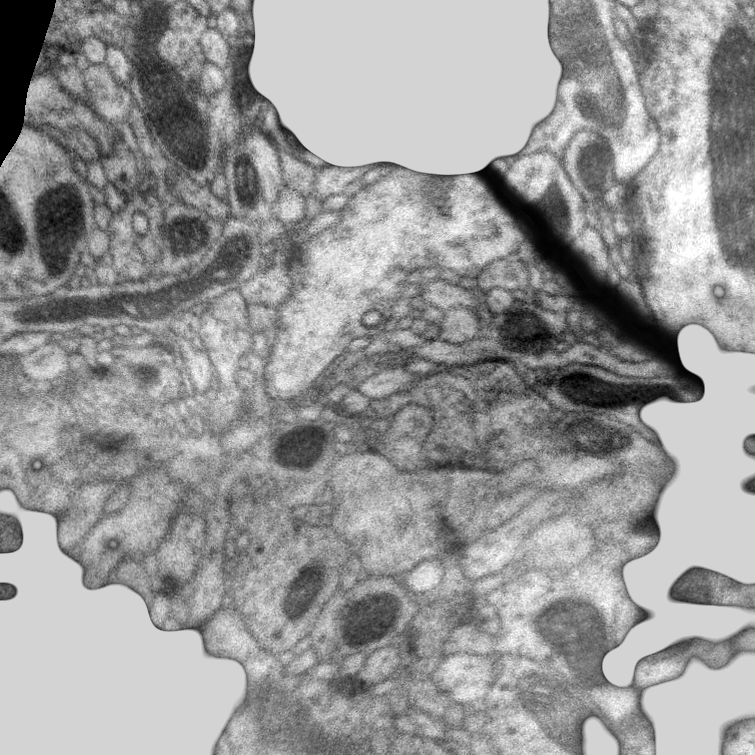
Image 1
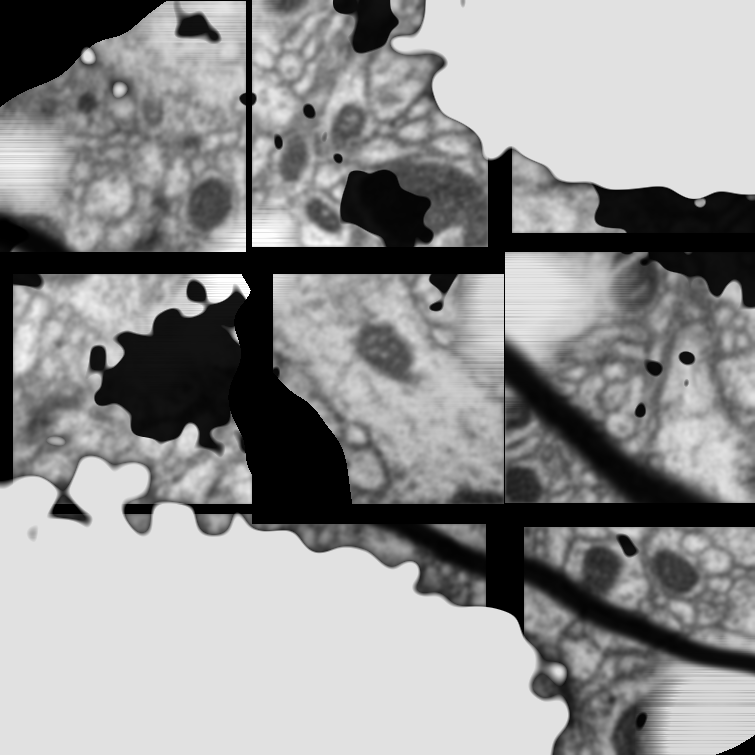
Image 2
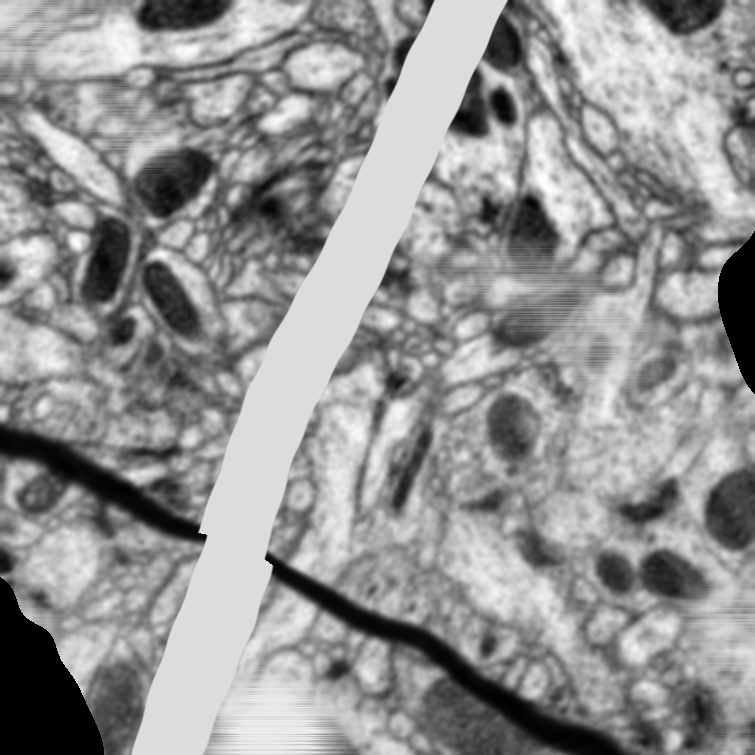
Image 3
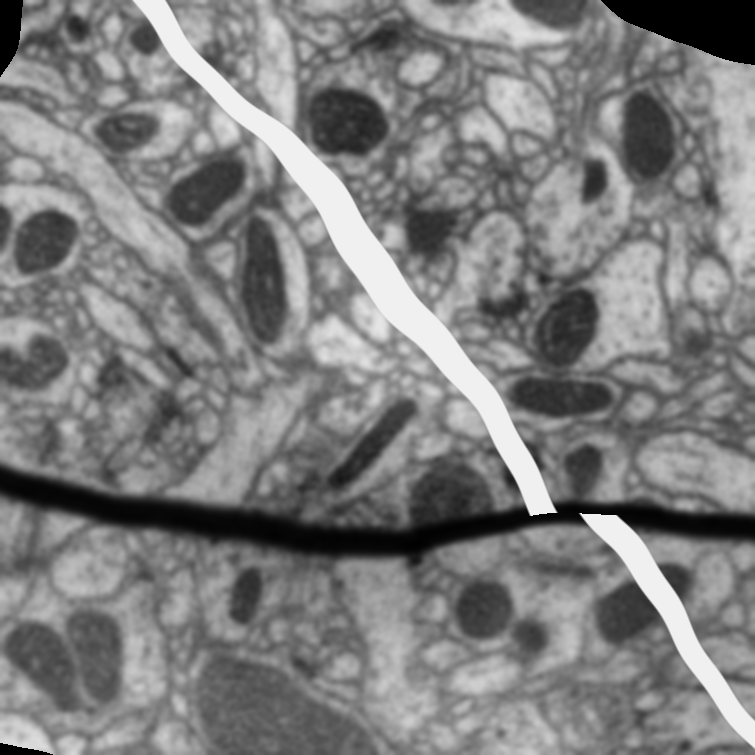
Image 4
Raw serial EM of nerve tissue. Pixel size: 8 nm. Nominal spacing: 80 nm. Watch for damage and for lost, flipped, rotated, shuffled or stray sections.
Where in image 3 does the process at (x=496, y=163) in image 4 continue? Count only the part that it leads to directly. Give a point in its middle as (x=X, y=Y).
(x=290, y=111)

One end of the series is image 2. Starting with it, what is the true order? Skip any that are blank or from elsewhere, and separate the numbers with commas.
2, 1, 3, 4

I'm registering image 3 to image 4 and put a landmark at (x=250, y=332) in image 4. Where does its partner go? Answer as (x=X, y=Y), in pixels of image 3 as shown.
(x=204, y=371)

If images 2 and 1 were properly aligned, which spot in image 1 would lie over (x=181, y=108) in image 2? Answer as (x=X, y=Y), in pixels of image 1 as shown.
(x=333, y=723)

